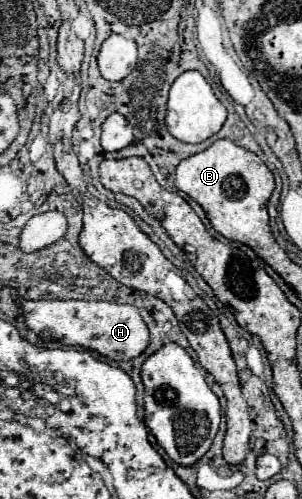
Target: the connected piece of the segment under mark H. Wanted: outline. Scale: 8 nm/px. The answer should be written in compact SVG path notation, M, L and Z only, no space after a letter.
M23 301L23 315L29 329L43 341L59 341L63 345L93 349L103 357L127 361L141 355L149 343L149 331L133 305L109 301Z

